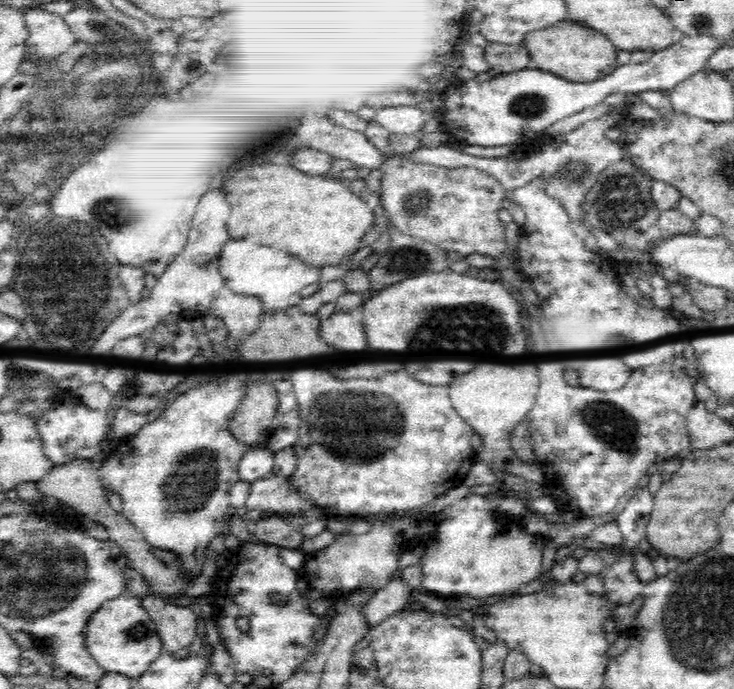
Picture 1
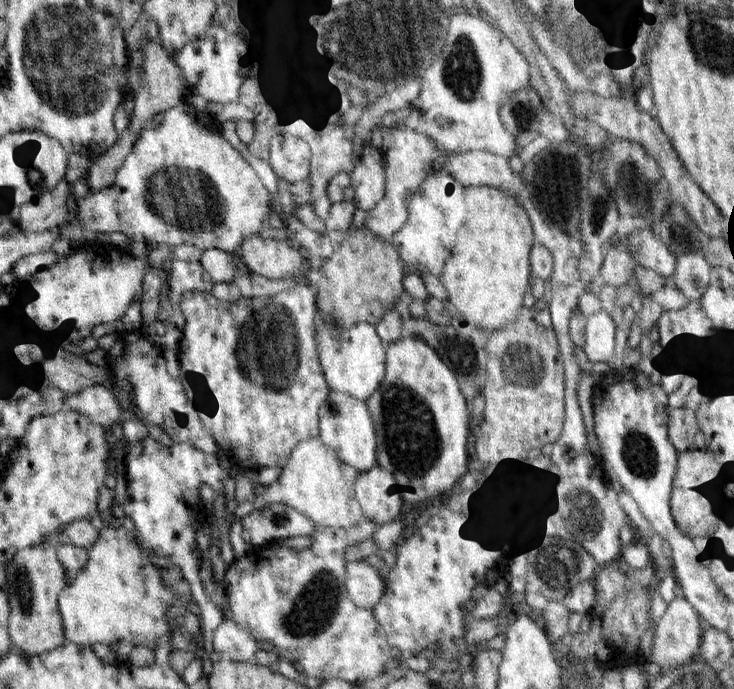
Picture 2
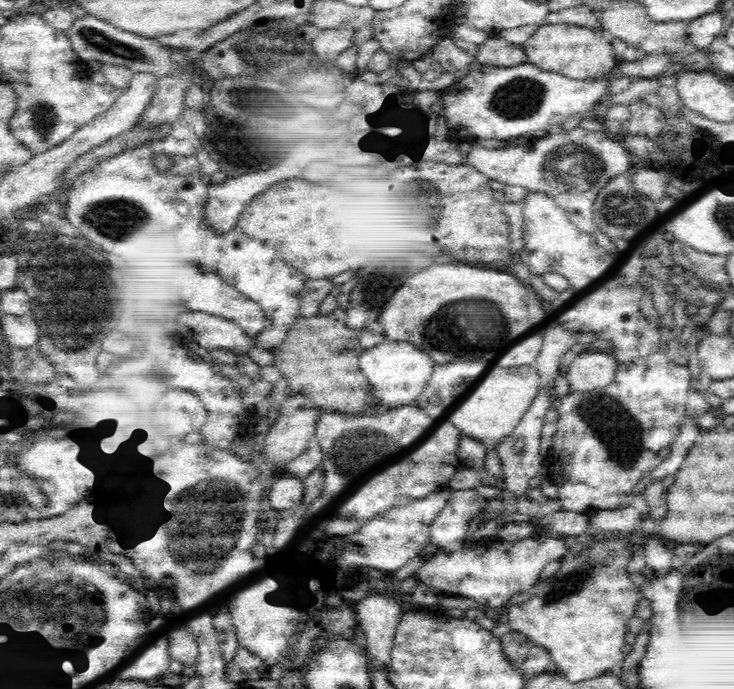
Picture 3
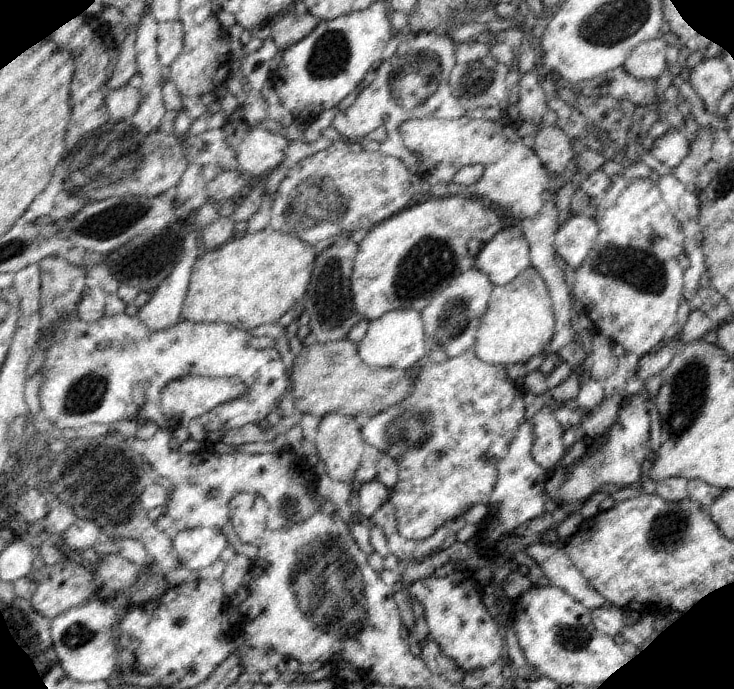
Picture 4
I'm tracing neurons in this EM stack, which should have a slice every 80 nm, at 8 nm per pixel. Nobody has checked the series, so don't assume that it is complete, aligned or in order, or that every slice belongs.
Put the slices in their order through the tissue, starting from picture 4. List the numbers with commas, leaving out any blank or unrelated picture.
4, 3, 2, 1

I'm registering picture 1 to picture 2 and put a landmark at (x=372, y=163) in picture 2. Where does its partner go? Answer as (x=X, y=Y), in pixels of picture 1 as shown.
(x=190, y=326)

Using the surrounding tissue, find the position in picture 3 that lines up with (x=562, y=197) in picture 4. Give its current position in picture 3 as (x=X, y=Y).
(x=602, y=330)

